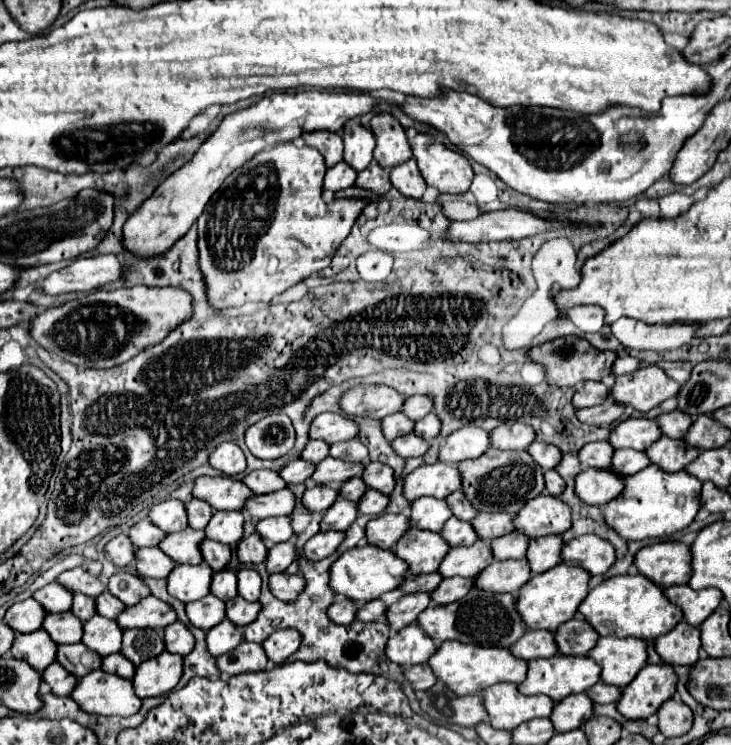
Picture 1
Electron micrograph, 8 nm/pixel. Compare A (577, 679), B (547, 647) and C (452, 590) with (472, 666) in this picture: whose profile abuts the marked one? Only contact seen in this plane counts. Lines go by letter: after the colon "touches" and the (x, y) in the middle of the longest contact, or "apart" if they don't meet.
A: touches (525, 675)
B: touches (516, 656)
C: apart

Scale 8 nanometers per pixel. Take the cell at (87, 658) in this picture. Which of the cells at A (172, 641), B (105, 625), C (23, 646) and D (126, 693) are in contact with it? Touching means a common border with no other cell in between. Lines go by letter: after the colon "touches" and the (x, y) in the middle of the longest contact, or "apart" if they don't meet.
A: apart
B: touches (91, 649)
C: touches (55, 653)
D: touches (88, 672)

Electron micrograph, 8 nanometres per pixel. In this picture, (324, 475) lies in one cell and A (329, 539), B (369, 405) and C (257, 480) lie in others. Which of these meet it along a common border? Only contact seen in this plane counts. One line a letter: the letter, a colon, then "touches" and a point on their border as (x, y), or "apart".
A: apart
B: apart
C: apart

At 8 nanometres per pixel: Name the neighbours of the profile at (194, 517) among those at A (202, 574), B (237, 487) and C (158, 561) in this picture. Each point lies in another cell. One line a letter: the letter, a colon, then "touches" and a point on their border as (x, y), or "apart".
A: apart
B: touches (205, 502)
C: apart

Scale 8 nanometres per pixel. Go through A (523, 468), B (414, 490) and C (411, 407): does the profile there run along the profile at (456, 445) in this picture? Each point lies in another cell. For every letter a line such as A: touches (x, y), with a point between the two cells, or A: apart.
A: touches (473, 458)
B: touches (447, 462)
C: apart

